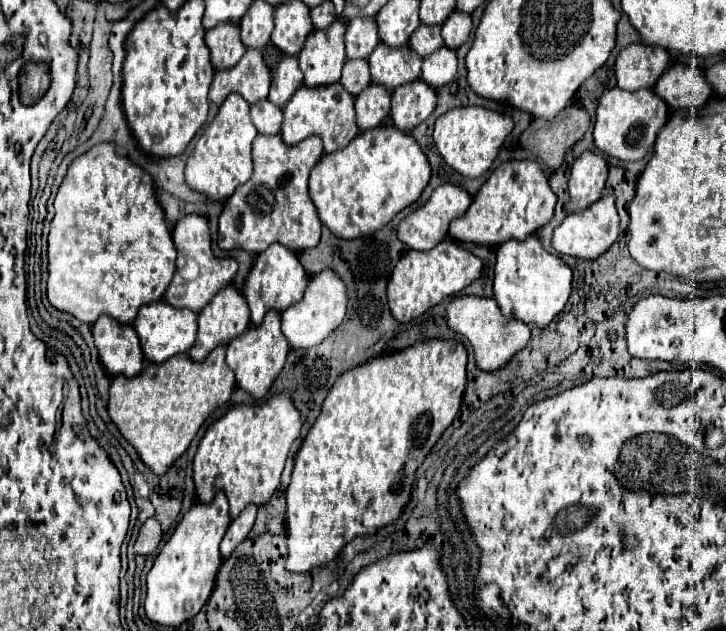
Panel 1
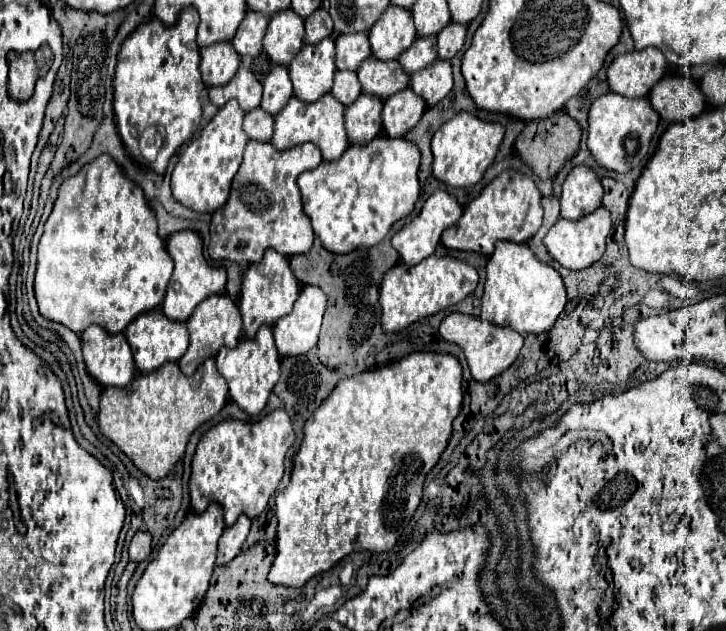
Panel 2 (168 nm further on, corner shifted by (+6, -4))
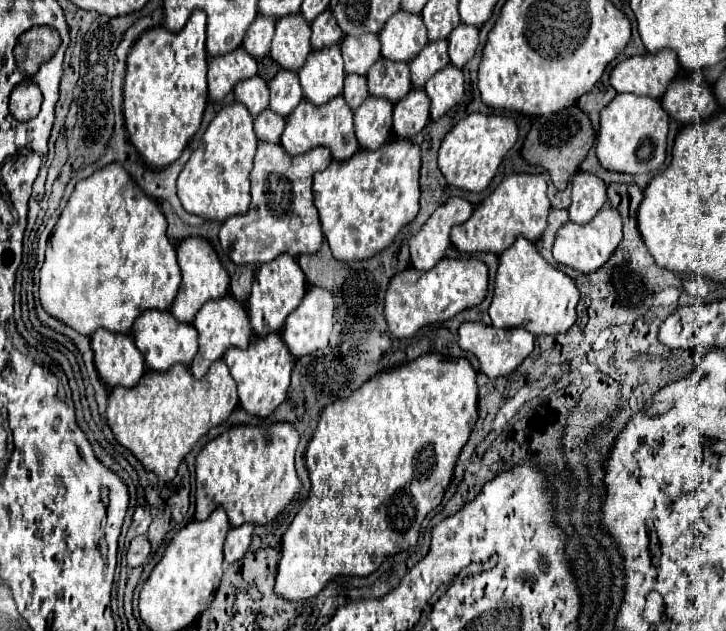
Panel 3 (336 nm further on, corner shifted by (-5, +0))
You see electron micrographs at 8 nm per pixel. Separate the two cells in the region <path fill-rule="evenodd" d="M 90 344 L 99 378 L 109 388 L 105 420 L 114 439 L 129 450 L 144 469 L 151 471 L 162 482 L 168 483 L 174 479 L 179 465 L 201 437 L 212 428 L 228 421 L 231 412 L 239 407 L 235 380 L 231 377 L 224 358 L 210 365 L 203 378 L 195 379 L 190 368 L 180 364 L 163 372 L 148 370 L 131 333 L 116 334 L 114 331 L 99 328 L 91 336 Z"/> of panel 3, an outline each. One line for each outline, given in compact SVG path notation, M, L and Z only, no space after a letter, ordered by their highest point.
M99 328L91 336L90 344L96 371L109 389L117 386L129 389L147 370L131 333L116 334Z
M222 358L210 365L201 379L195 379L188 366L178 364L163 372L147 369L137 384L129 389L119 386L109 389L105 420L117 443L129 450L144 469L151 471L162 482L168 483L177 476L179 465L201 437L228 421L231 412L238 407L235 380Z

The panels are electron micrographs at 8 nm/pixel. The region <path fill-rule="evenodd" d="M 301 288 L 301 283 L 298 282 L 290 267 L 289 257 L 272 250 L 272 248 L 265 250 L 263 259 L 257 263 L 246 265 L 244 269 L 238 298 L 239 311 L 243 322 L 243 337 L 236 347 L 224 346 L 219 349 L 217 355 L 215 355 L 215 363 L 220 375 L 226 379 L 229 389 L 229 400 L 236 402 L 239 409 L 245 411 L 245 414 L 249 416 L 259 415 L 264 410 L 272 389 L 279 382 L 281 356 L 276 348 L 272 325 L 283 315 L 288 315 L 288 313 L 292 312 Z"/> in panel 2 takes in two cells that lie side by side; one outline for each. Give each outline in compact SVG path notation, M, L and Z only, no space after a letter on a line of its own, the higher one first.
M272 248L265 250L263 259L259 262L246 265L238 298L243 336L252 339L260 327L265 324L272 326L280 317L291 313L301 288L301 283L298 282L290 267L289 257Z
M265 324L260 327L252 339L243 336L236 347L222 347L215 355L215 363L220 375L226 379L229 400L236 402L247 415L259 415L267 406L269 395L281 375L281 356L276 348L272 326Z

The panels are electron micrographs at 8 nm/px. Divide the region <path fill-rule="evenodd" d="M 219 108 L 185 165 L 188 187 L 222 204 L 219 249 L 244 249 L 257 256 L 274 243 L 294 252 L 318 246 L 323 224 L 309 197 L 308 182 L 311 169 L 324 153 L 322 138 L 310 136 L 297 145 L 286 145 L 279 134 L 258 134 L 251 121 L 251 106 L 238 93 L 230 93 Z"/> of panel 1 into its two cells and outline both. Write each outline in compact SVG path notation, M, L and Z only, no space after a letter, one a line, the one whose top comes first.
M230 93L219 108L214 121L202 131L202 137L186 160L185 182L190 189L207 195L210 201L222 204L253 173L251 151L258 130L251 121L251 106L242 95Z
M279 134L256 135L251 151L253 173L246 183L236 187L218 213L219 249L244 249L257 256L274 243L294 252L318 246L323 224L309 197L308 182L311 169L323 153L322 138L317 136L307 137L297 145L286 145Z

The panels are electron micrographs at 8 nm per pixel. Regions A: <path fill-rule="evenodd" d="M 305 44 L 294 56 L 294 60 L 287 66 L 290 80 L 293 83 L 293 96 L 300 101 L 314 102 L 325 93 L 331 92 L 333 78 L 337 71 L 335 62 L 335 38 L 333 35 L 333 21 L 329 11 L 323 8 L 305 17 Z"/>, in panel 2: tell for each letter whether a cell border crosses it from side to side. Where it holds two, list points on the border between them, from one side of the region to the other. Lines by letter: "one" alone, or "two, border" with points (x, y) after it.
A: two, border (332, 35), (321, 38), (315, 43), (305, 43)

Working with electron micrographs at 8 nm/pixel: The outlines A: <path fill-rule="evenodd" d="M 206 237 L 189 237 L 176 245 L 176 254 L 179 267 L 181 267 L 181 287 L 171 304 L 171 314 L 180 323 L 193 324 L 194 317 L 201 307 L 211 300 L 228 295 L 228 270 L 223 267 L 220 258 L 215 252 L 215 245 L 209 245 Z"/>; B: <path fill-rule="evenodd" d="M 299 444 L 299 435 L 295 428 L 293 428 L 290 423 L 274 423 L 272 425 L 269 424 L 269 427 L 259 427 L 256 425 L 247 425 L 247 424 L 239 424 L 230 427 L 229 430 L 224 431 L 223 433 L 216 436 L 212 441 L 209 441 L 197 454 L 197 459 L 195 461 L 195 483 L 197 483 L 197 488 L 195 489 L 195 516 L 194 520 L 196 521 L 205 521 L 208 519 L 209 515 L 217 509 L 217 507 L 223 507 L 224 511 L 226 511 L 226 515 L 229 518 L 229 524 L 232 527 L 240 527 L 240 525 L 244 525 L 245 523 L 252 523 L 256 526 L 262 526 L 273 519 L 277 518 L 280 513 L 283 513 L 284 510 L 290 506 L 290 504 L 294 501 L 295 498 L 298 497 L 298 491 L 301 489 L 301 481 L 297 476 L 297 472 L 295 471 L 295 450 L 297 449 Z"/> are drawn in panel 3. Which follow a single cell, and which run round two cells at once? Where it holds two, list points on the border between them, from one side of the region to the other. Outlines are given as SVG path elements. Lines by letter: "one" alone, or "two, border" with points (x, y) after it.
A: one
B: one

